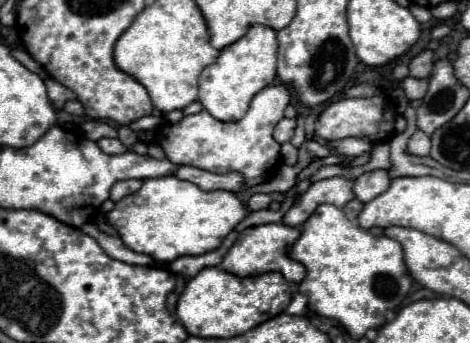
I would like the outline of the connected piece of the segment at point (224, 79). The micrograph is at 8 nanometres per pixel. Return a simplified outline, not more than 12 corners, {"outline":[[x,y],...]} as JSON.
{"outline":[[253,25],[199,77],[199,101],[239,121],[275,81],[277,33]]}

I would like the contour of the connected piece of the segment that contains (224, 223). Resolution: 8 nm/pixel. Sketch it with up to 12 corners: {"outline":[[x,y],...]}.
{"outline":[[145,179],[105,219],[171,263],[217,249],[251,209],[231,191]]}

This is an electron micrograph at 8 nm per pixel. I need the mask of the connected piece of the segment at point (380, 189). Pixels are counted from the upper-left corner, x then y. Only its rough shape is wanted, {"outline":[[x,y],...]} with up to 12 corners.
{"outline":[[385,169],[357,177],[353,191],[369,203],[391,183]]}

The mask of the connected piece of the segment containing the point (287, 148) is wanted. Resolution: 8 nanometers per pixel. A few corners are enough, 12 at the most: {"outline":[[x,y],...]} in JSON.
{"outline":[[290,142],[281,145],[285,164],[295,165],[298,151]]}

